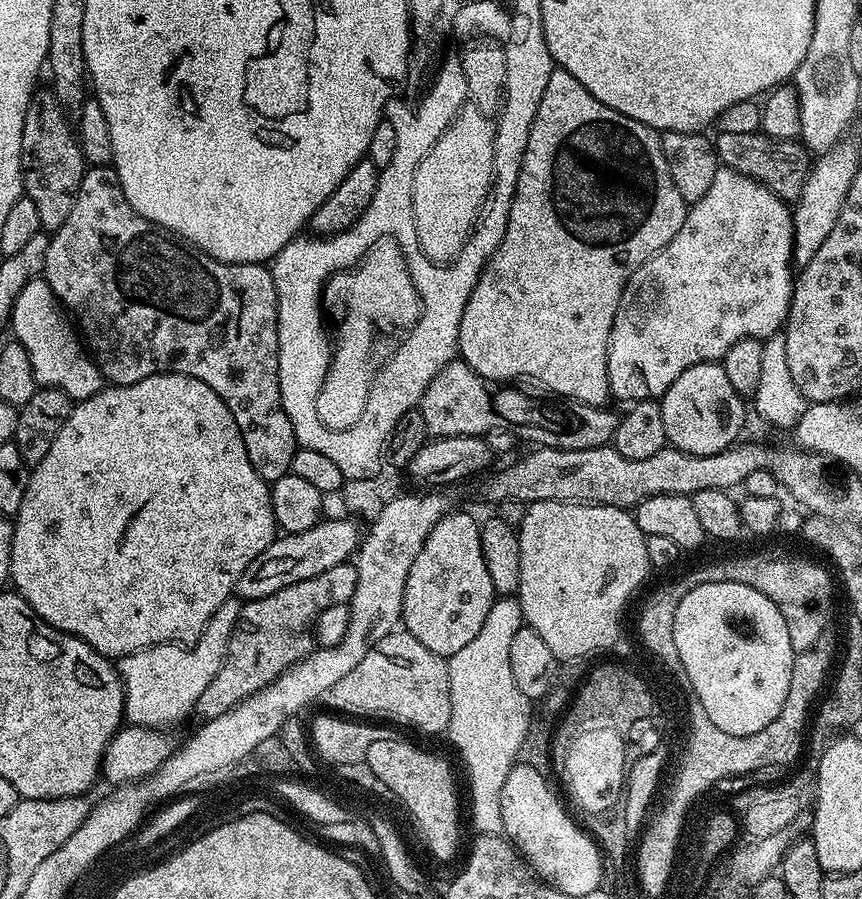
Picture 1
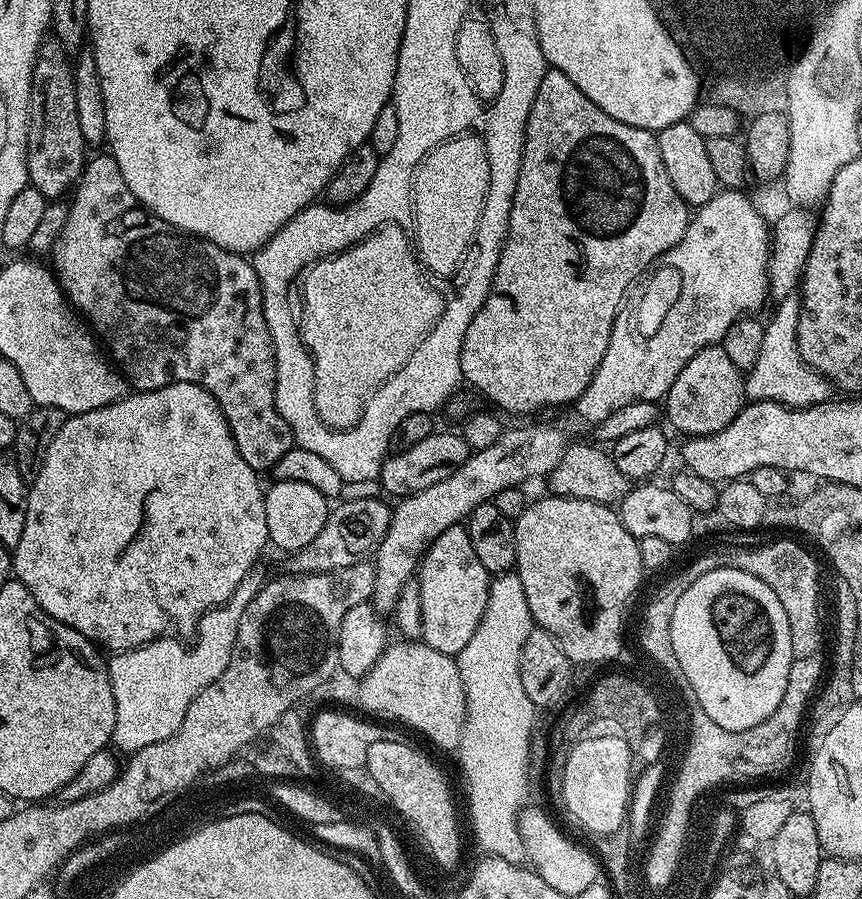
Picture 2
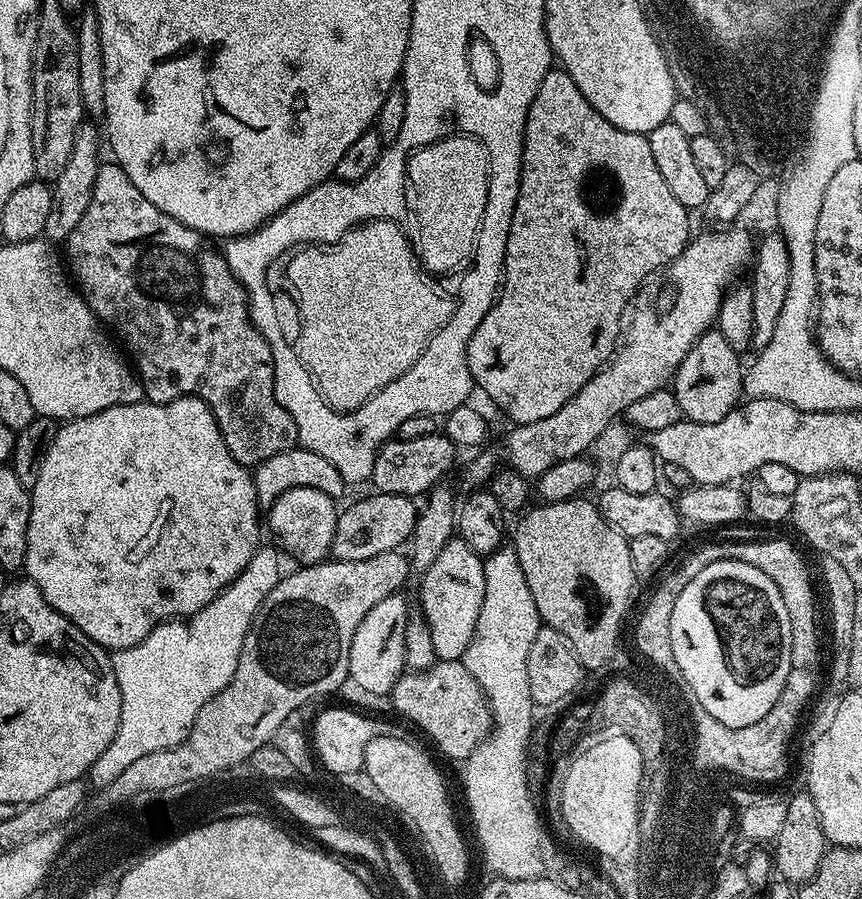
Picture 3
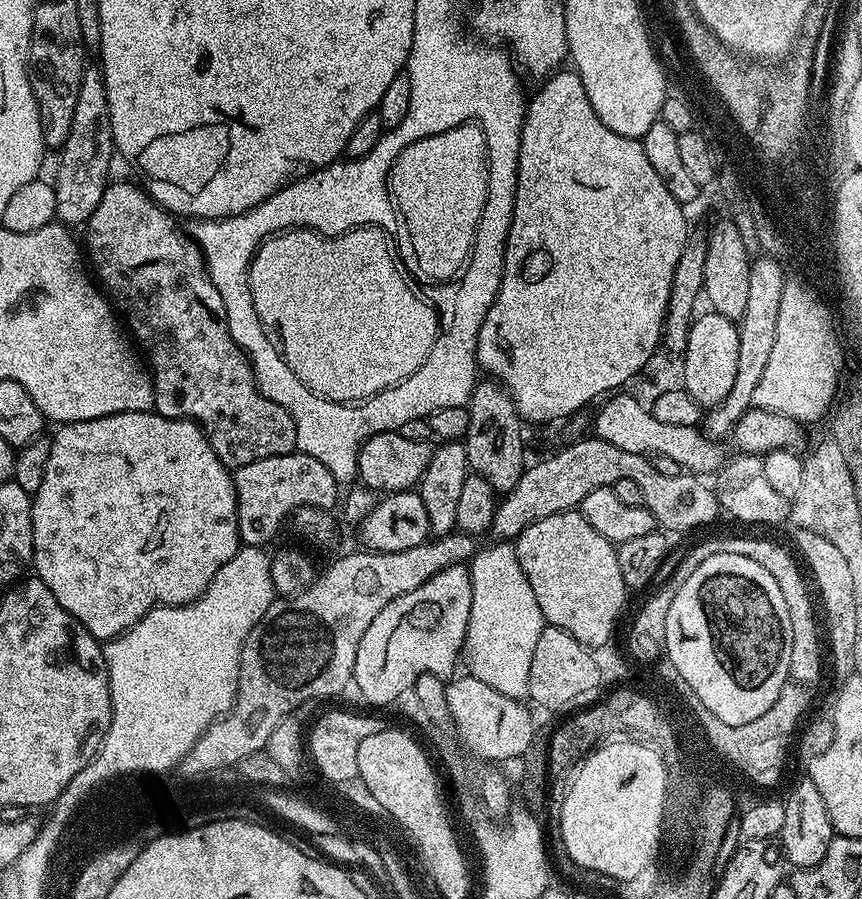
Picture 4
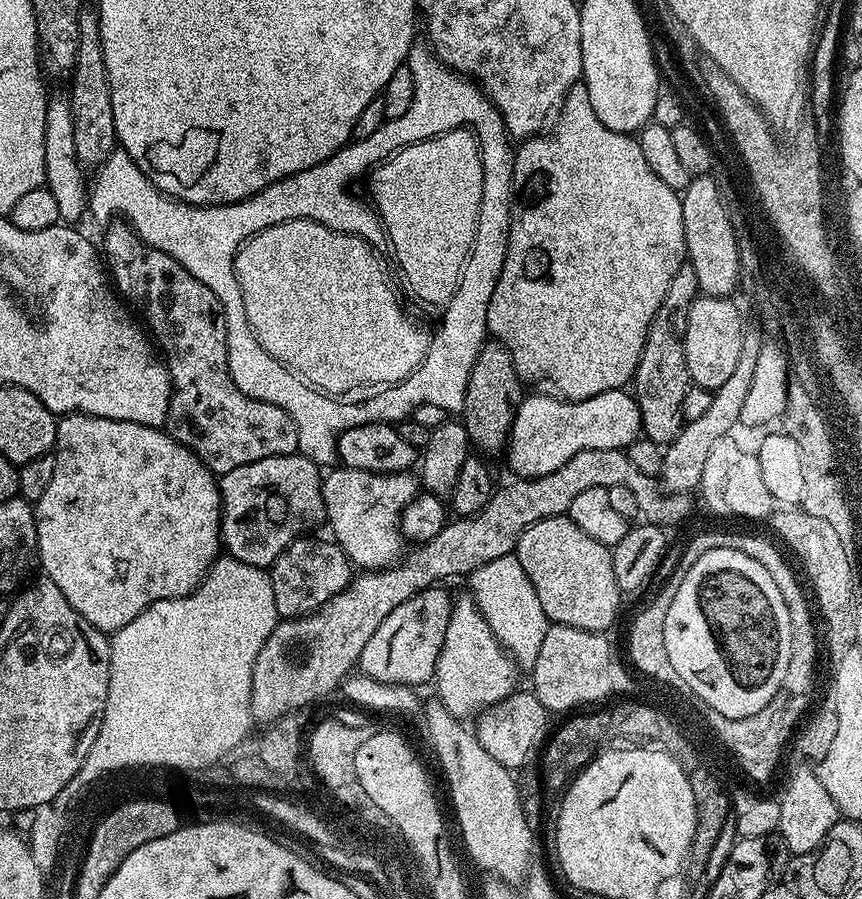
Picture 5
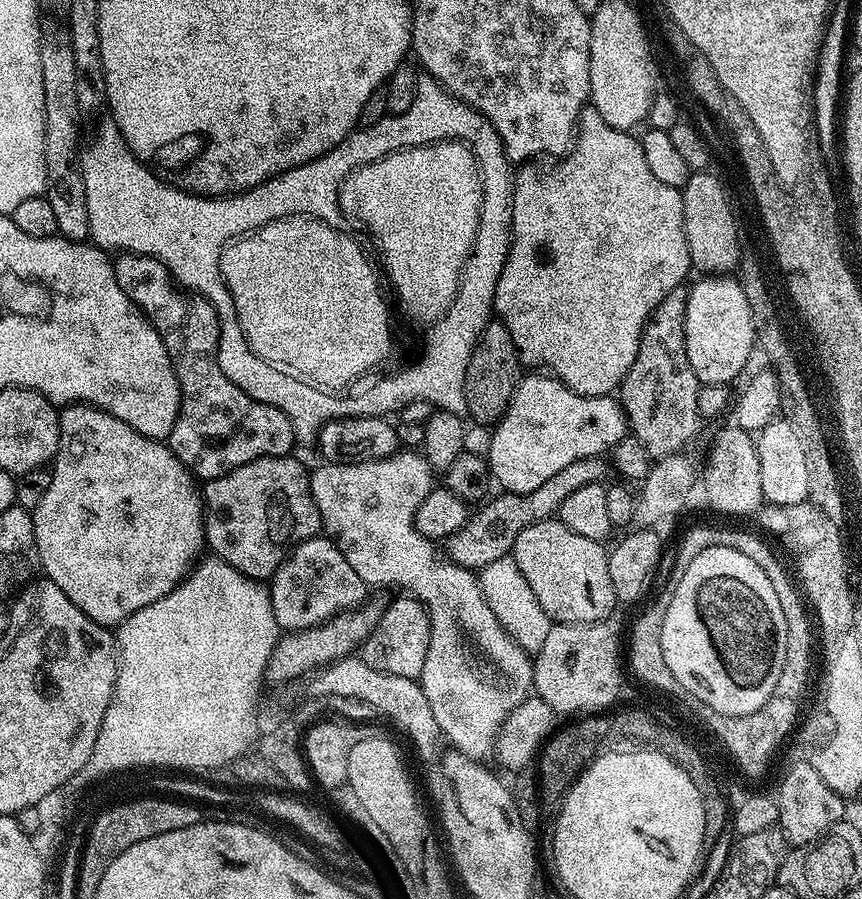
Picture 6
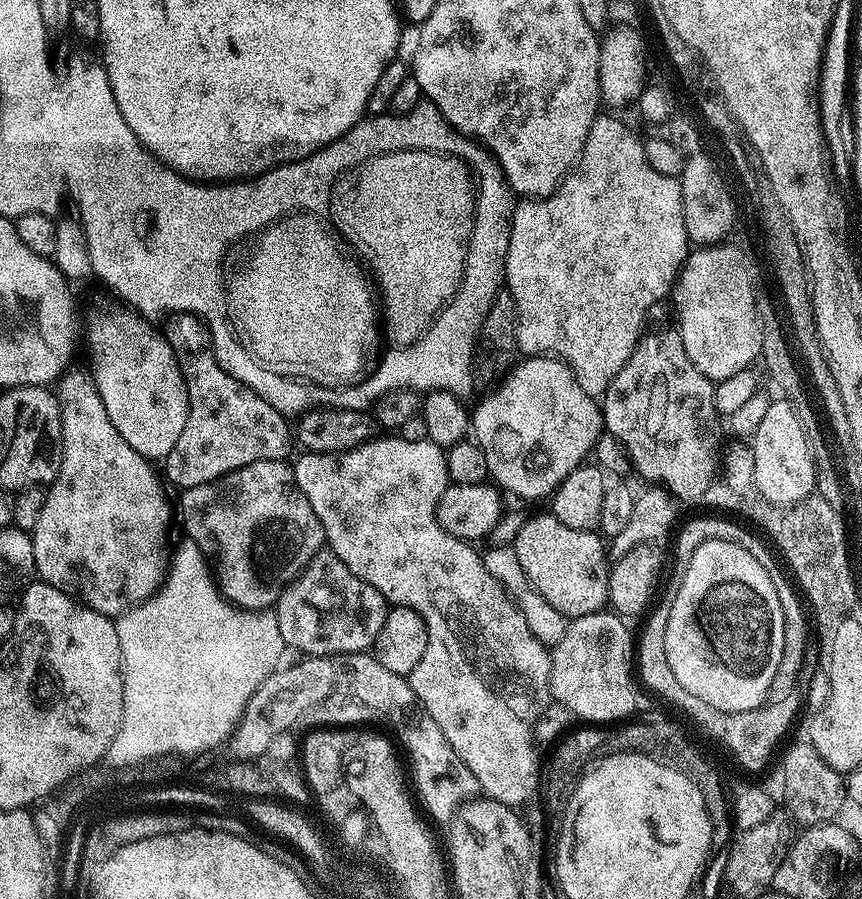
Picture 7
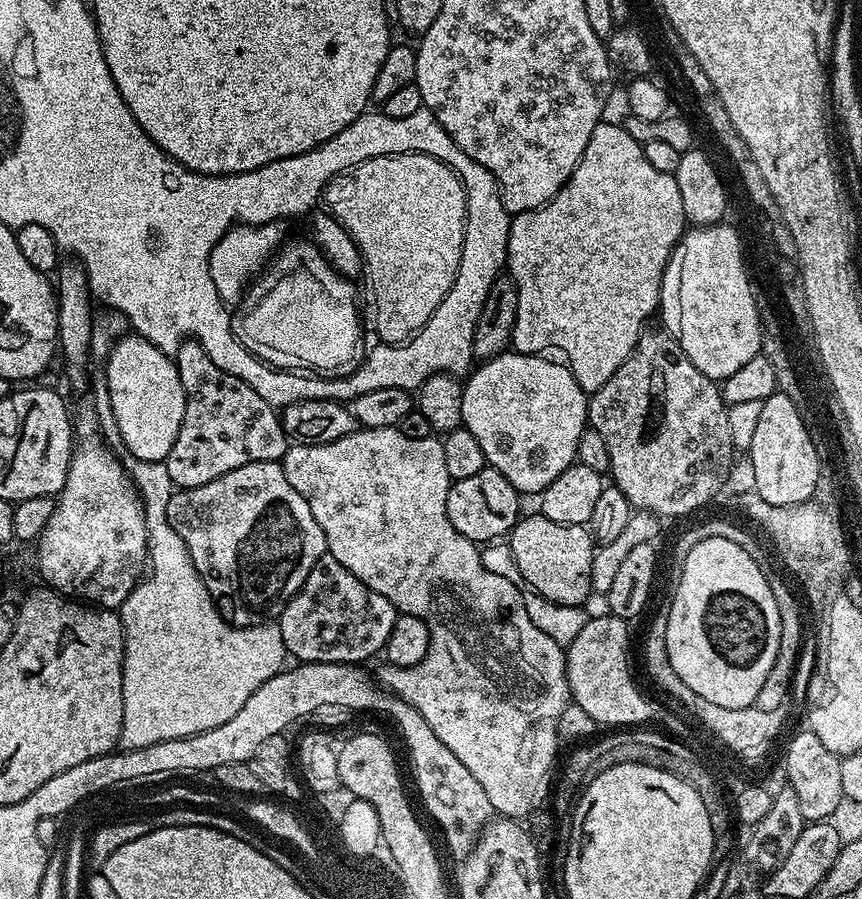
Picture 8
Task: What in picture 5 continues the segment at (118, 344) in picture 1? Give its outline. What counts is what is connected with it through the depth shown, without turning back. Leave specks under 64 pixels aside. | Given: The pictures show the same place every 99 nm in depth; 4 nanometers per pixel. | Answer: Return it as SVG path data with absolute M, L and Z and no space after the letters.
M112 222L103 229L103 232L104 248L102 244L102 256L106 261L106 268L110 273L111 283L114 285L115 291L119 293L137 313L140 311L141 314L144 315L145 321L143 320L143 323L146 325L146 328L146 323L148 323L149 329L147 328L147 331L150 333L155 347L162 353L164 363L168 365L168 377L172 383L172 397L170 398L170 406L168 407L168 422L166 428L171 436L180 444L185 444L217 477L225 476L230 470L235 470L238 466L246 466L246 462L258 462L258 458L297 455L298 430L294 426L290 414L286 414L286 410L282 410L270 402L258 402L254 398L242 394L242 390L238 390L238 386L234 386L234 378L228 369L228 327L226 326L226 314L224 313L222 302L216 297L214 290L210 290L210 286L198 282L198 278L194 278L194 274L190 274L190 270L186 270L178 261L170 258L170 254L166 254L162 250L152 248L146 242L142 242L142 238L138 238L138 234L132 229L131 224L127 222Z

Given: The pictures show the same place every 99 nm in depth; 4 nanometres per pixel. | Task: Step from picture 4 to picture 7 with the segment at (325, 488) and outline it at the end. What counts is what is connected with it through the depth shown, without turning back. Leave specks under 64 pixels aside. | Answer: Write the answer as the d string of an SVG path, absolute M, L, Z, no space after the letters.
M283 460L250 462L250 466L242 466L222 478L211 480L205 484L199 484L193 488L183 489L179 495L180 508L178 504L178 520L179 523L180 520L184 523L183 535L187 537L187 539L193 540L194 543L203 550L204 555L208 557L211 567L214 569L214 576L218 581L220 591L223 592L226 599L231 604L235 604L237 608L251 608L253 610L271 609L273 605L275 605L278 597L282 594L284 587L312 561L316 552L321 551L321 549L325 547L326 541L324 531L322 530L322 522L318 522L318 514L314 514L314 506L310 506L306 494L302 494L302 490L296 484L296 473L293 465Z

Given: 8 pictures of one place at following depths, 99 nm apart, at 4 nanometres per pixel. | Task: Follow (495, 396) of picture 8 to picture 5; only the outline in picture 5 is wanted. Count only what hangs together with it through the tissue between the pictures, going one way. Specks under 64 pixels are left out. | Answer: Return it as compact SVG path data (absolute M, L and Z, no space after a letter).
M615 388L585 400L565 400L551 395L525 395L515 405L516 417L506 445L508 468L513 477L532 480L558 470L558 466L582 450L627 450L635 440L641 439L640 407L631 391Z

